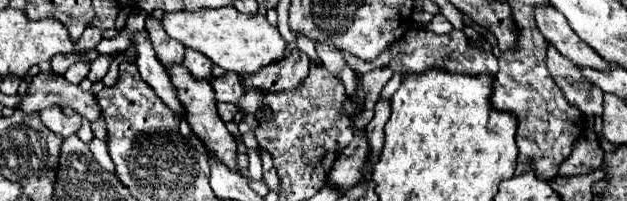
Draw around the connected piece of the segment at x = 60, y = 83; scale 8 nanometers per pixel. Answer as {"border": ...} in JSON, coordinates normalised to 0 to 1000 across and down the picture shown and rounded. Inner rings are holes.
{"border":[[[59,363],[49,393],[30,532],[40,562],[56,562],[81,522],[94,522],[97,542],[113,532],[120,562],[126,562],[132,592],[142,592],[145,612],[164,582],[164,542],[158,542],[158,512],[148,463],[129,453],[129,433],[113,423],[97,373]]]}

